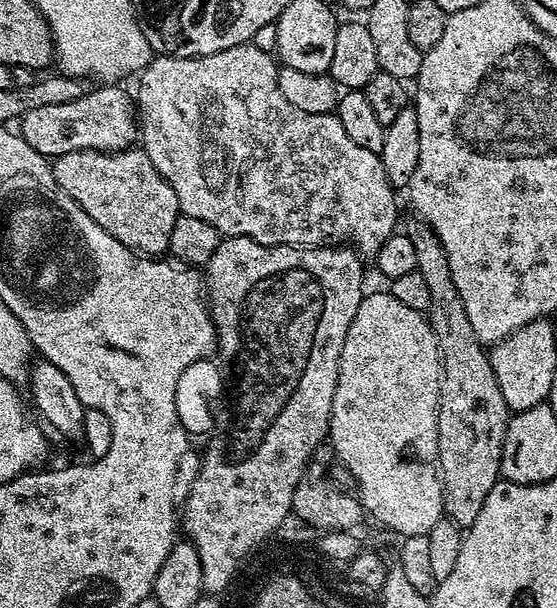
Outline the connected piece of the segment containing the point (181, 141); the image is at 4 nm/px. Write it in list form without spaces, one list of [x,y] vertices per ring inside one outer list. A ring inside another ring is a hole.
[[[253,44],[227,47],[227,51],[215,51],[215,55],[202,57],[167,57],[154,56],[147,68],[139,74],[141,82],[135,90],[136,115],[139,118],[139,145],[145,154],[155,163],[155,171],[167,179],[171,191],[175,191],[175,199],[179,199],[182,214],[191,219],[203,219],[203,223],[211,223],[225,237],[250,237],[255,243],[264,245],[299,245],[302,247],[337,247],[348,243],[356,249],[362,258],[376,258],[379,247],[387,243],[387,239],[398,228],[397,197],[393,184],[383,171],[383,163],[378,154],[358,147],[343,131],[343,123],[333,113],[307,114],[299,111],[283,97],[277,82],[279,70],[274,54],[259,51]]]

